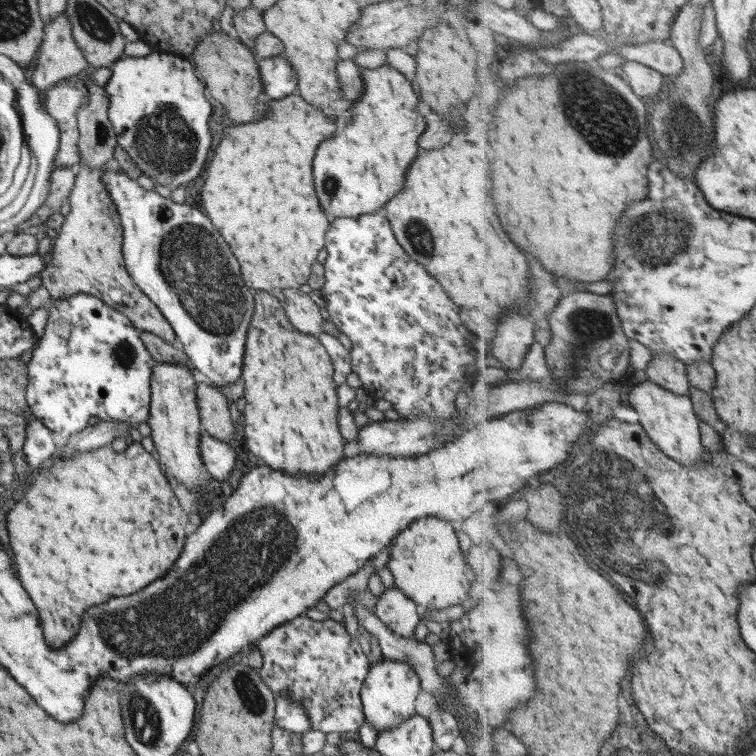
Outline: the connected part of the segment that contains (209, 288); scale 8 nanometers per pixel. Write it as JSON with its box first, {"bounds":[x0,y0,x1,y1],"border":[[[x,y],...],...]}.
{"bounds":[103,161,254,388],"border":[[[112,161],[103,166],[103,186],[114,202],[121,223],[121,252],[131,281],[147,296],[171,326],[183,352],[199,378],[213,388],[230,386],[241,377],[245,337],[254,310],[253,292],[242,282],[240,269],[227,244],[209,224],[207,216],[191,208],[145,190],[137,180],[125,175]]]}

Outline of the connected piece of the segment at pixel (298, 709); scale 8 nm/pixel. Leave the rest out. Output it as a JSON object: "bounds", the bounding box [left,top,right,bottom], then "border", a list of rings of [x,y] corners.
{"bounds":[273,694,311,734],"border":[[[282,694],[275,696],[274,700],[273,722],[275,727],[299,734],[311,729],[305,709],[299,701],[291,699],[289,695]]]}

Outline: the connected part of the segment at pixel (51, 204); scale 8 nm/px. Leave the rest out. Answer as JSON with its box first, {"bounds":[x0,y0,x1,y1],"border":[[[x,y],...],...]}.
{"bounds":[14,167,75,234],"border":[[[57,167],[51,172],[51,184],[47,190],[45,202],[22,225],[18,226],[14,234],[25,232],[29,226],[40,227],[51,214],[59,212],[61,204],[67,201],[75,178],[75,168]]]}

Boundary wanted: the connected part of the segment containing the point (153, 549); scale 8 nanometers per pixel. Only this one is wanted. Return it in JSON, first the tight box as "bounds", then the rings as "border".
{"bounds":[7,442,187,650],"border":[[[131,442],[123,452],[113,451],[110,445],[106,445],[77,452],[71,458],[59,458],[59,456],[54,455],[47,464],[32,471],[34,472],[33,478],[31,484],[27,486],[25,496],[15,502],[11,506],[11,510],[9,510],[9,514],[7,514],[7,532],[9,532],[7,547],[13,566],[17,568],[17,576],[21,580],[21,586],[25,588],[27,596],[29,596],[37,611],[46,645],[53,650],[59,650],[59,648],[63,648],[75,638],[75,634],[79,632],[82,618],[81,612],[85,612],[89,606],[103,604],[113,596],[129,596],[129,594],[141,590],[143,586],[151,584],[153,580],[161,578],[173,566],[173,562],[179,556],[179,552],[183,548],[183,542],[185,542],[184,526],[187,522],[187,516],[179,507],[179,503],[177,503],[175,495],[173,495],[173,490],[169,487],[163,473],[161,473],[155,458],[137,442]]]}

